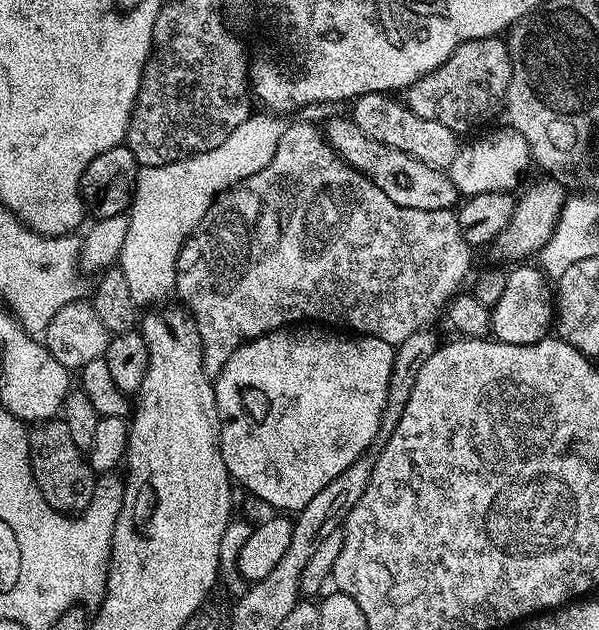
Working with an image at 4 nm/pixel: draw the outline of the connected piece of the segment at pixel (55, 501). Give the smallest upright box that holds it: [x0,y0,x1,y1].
[28,418,96,513]

